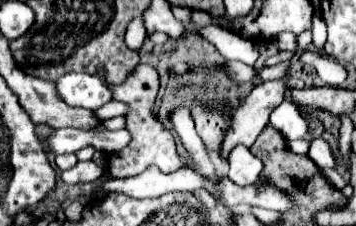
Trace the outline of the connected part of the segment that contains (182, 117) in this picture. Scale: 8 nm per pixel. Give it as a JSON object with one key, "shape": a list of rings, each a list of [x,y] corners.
{"shape":[[[185,107],[175,109],[175,113],[171,115],[171,121],[173,121],[175,131],[177,131],[177,135],[181,137],[183,145],[187,147],[189,155],[191,155],[193,161],[195,161],[195,163],[193,163],[193,169],[195,169],[197,173],[205,175],[205,177],[217,177],[217,175],[215,175],[215,167],[213,167],[213,163],[211,163],[211,159],[209,159],[209,151],[207,151],[207,147],[203,145],[201,137],[199,137],[197,131],[195,131],[195,123],[193,123],[193,119],[191,119],[191,113],[189,113]]]}

